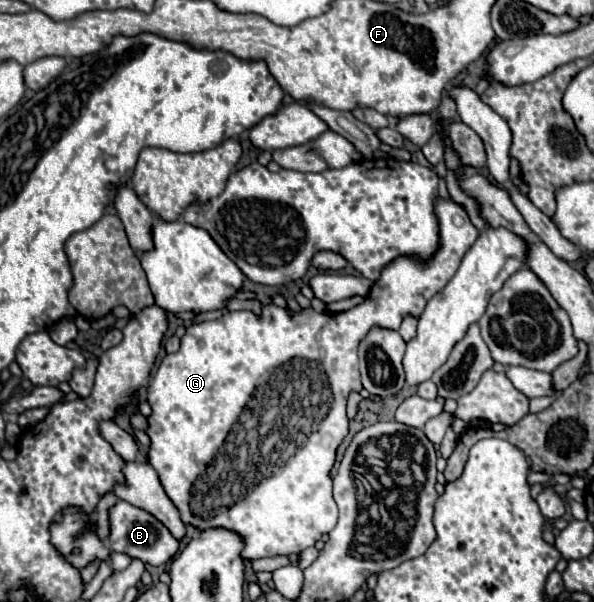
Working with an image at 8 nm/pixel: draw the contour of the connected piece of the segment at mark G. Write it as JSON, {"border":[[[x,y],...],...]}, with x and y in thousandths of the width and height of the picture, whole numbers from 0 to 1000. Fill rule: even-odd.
{"border":[[[739,329],[732,332],[732,359],[739,369],[739,412],[736,419],[722,429],[722,432],[705,432],[695,425],[672,425],[665,429],[658,439],[652,439],[641,449],[641,462],[628,472],[625,485],[618,488],[614,502],[584,515],[584,518],[571,518],[571,522],[554,522],[554,518],[530,518],[524,508],[520,512],[507,512],[503,518],[490,515],[490,512],[473,512],[463,505],[446,505],[439,512],[439,525],[426,522],[423,515],[406,515],[406,518],[386,518],[365,532],[352,532],[352,535],[338,535],[338,538],[325,538],[315,545],[311,558],[305,561],[305,578],[295,588],[281,588],[264,618],[261,618],[261,635],[254,631],[254,641],[247,645],[247,668],[254,674],[254,691],[247,691],[247,724],[254,731],[254,741],[247,748],[247,761],[251,771],[261,777],[261,784],[268,787],[268,797],[281,817],[281,824],[288,827],[288,834],[298,841],[305,864],[311,874],[328,874],[332,880],[348,880],[348,877],[382,877],[396,887],[406,890],[412,910],[406,917],[409,930],[436,930],[436,927],[460,927],[460,924],[487,924],[493,917],[510,917],[520,907],[530,907],[530,900],[544,890],[554,887],[557,877],[564,877],[567,870],[567,837],[561,831],[561,794],[557,794],[557,777],[564,771],[564,757],[567,757],[567,744],[571,738],[581,731],[581,724],[588,721],[588,694],[584,694],[584,658],[591,651],[608,651],[608,631],[604,631],[604,615],[601,615],[601,575],[611,565],[611,558],[618,558],[618,551],[625,545],[658,545],[658,548],[672,548],[678,528],[695,525],[705,528],[719,508],[719,502],[726,498],[726,492],[732,492],[736,485],[742,485],[749,478],[749,472],[763,462],[763,455],[773,445],[776,429],[783,425],[783,419],[790,415],[790,409],[803,399],[803,379],[793,372],[783,346],[776,339],[766,339],[759,329]],[[483,718],[507,718],[500,738],[503,744],[493,748],[493,757],[473,757],[473,751],[480,751],[483,741]],[[412,791],[419,791],[419,804],[409,804],[409,814],[379,814],[386,811],[386,804],[402,804],[412,801]]]}

